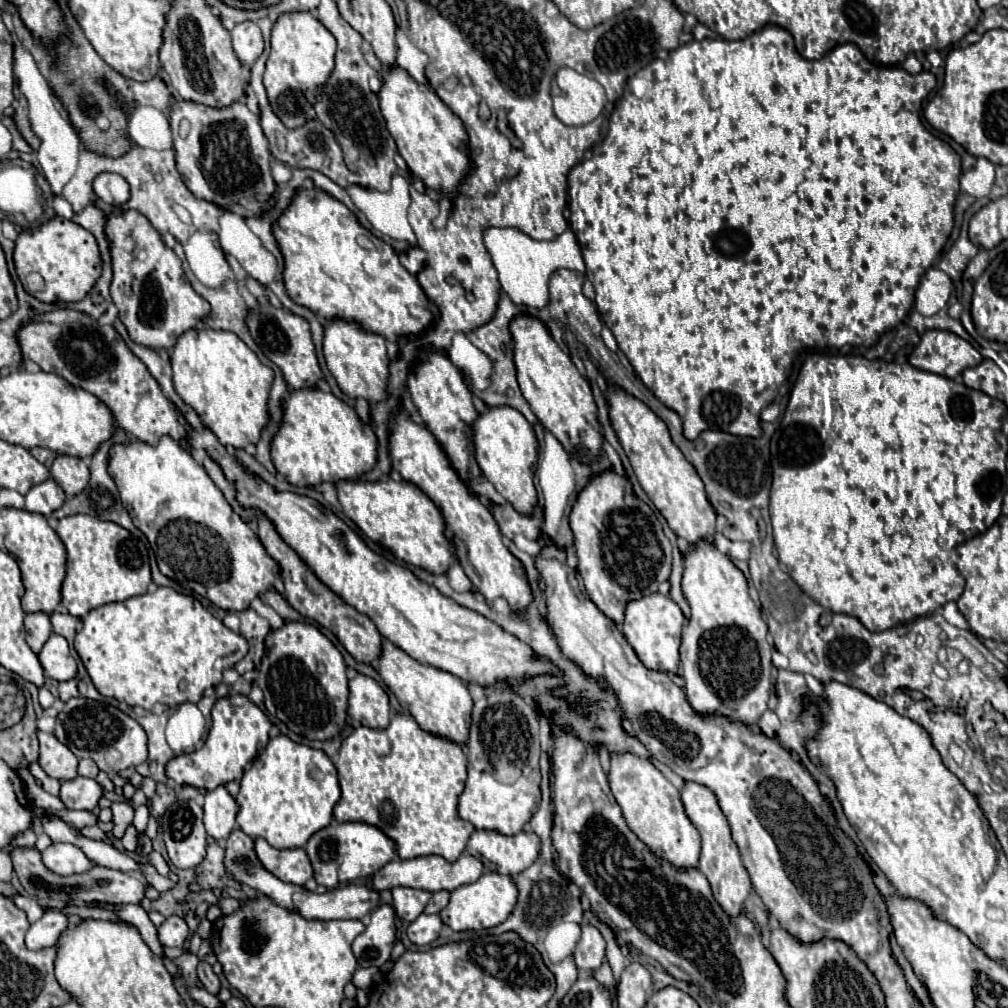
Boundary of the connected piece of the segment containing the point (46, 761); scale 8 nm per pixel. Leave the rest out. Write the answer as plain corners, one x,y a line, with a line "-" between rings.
38,732
38,740
40,740
40,766
50,778
66,782
78,776
76,756
64,744
60,744
54,734

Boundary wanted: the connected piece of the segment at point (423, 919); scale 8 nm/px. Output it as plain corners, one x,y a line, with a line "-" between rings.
420,914
406,930
408,938
412,944
416,946
426,946
430,942
434,942
440,934
440,928
442,928
442,920
438,914

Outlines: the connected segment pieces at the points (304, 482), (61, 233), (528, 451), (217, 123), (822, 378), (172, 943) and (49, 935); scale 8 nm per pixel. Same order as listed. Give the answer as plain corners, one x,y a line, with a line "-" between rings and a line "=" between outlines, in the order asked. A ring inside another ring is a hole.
294,390
284,402
284,422
272,440
272,460
278,474
282,474
294,486
306,488
322,482
336,484
338,478
360,478
376,466
378,438
372,426
364,424
356,410
338,400
334,394
326,394
322,390
=
60,216
52,218
36,230
20,232
14,248
14,266
24,286
28,274
40,274
46,280
44,292
30,292
34,298
46,304
80,302
90,292
90,286
98,282
98,274
102,274
102,258
96,238
76,222
=
510,406
488,408
478,416
474,422
474,446
476,446
476,460
478,466
488,482
520,512
520,514
534,514
538,504
538,494
534,486
534,472
538,462
538,440
528,424
528,420
=
178,100
170,108
170,128
174,138
176,168
188,190
202,200
214,202
222,210
230,210
242,218
260,218
276,200
276,182
270,170
270,146
260,126
260,118
246,104
234,102
228,108
208,108
202,104
-
180,120
190,122
188,138
180,138
=
812,354
800,368
798,380
792,388
790,402
780,420
778,430
772,436
772,490
770,490
770,520
774,528
774,546
778,560
788,568
788,576
820,606
850,614
858,618
868,630
880,632
898,624
912,622
920,616
940,610
946,602
958,600
964,590
964,578
956,568
956,548
986,532
1002,514
1002,484
1006,478
1006,452
998,444
998,434
1006,406
986,396
980,390
966,388
954,380
918,370
910,364
898,364
888,360
868,360
864,356
829,356
=
180,916
166,918
164,924
158,928
158,940
162,946
168,946
168,948
182,948
188,934
190,934
188,926
=
44,912
44,916
34,922
26,934
26,946
30,950
42,950
54,946
58,936
66,930
68,920
62,912

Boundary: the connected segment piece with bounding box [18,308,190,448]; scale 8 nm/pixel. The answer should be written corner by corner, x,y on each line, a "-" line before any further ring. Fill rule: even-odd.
60,308
24,324
18,332
18,342
22,354
40,364
44,372
54,370
54,374
66,378
72,386
84,388
100,398
112,410
124,432
152,446
158,444
162,436
170,436
190,448
186,424
180,420
174,404
162,394
158,382
154,382
146,370
146,364
130,352
112,326
100,326
88,314

